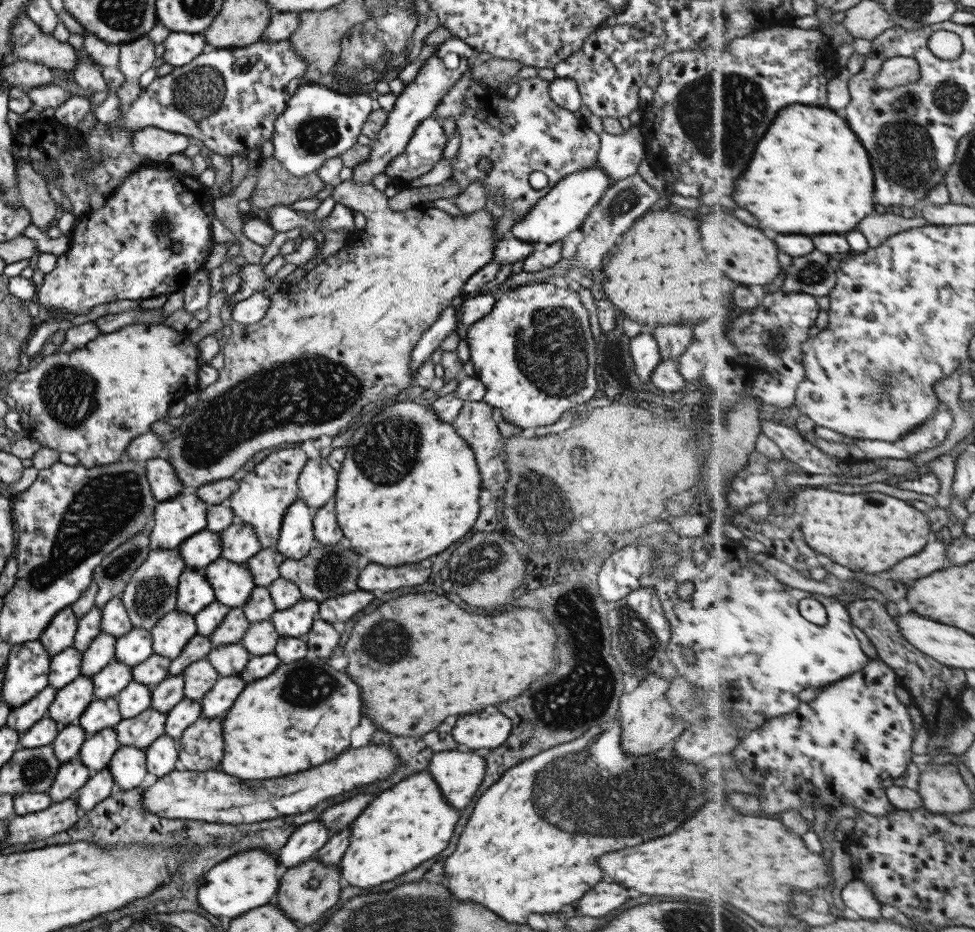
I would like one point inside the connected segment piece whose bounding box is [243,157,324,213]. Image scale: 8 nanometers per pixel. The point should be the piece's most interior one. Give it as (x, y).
(275, 186)

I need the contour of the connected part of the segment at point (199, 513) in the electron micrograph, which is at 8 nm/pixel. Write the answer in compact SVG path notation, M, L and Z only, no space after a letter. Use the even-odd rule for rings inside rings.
M188 490L157 503L149 532L149 550L178 548L186 538L205 528L206 510L203 500Z

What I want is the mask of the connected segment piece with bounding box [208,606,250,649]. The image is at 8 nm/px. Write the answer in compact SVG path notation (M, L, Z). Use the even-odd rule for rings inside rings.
M242 607L229 608L223 617L223 621L208 636L209 642L211 642L210 648L215 649L226 646L225 644L239 643L249 625L243 616Z

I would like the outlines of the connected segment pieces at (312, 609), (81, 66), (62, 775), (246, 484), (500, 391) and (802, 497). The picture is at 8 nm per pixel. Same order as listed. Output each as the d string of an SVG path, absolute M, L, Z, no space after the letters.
M302 598L287 610L276 610L269 622L279 637L302 638L317 618L318 606L319 603L315 600Z
M69 32L66 42L71 45L77 55L76 66L70 74L75 83L91 93L107 90L107 85L102 78L99 67L86 56L82 46L83 38L77 36L75 32Z
M77 756L70 762L60 764L57 774L49 785L46 793L49 795L49 802L61 802L69 796L73 796L85 781L90 777L91 772L79 762Z
M300 447L271 452L255 464L251 472L246 472L246 475L237 481L237 489L229 495L229 508L235 521L249 524L253 528L261 549L275 546L281 528L281 518L289 504L298 499L297 477L307 459Z
M542 283L519 286L518 288L507 290L495 298L489 313L461 330L461 337L464 338L469 349L468 360L473 366L473 376L477 380L481 380L481 384L485 386L482 401L485 404L489 404L492 408L499 408L503 421L511 423L511 425L522 429L536 429L540 426L550 425L557 421L562 412L564 414L569 408L573 408L577 404L583 404L583 402L593 398L597 390L597 379L595 379L594 373L595 348L593 348L593 338L591 338L591 332L589 332L589 324L587 324L587 310L581 306L579 295L570 289L563 290L563 288L557 288L551 283Z
M805 486L797 494L795 512L803 516L803 532L807 544L833 562L851 570L879 574L897 566L903 558L915 556L931 542L931 528L927 516L906 500L883 492L867 494L839 494L827 488Z

